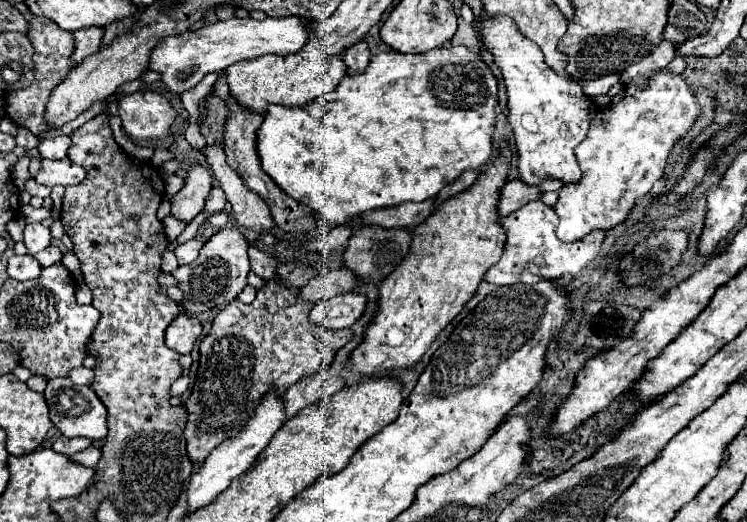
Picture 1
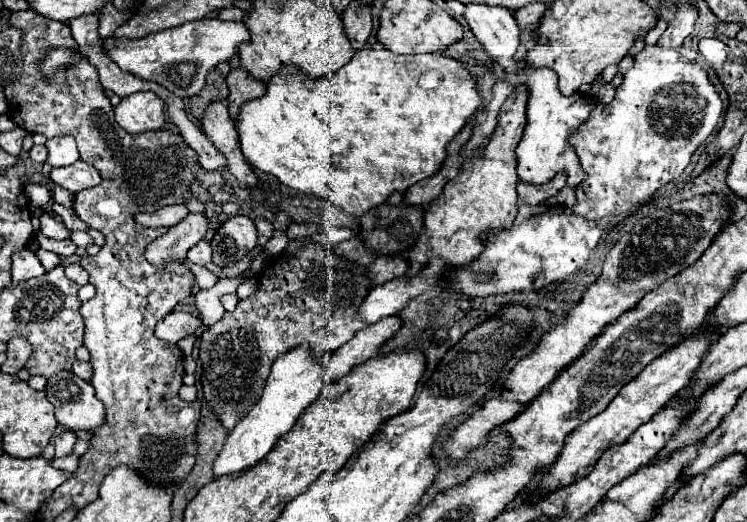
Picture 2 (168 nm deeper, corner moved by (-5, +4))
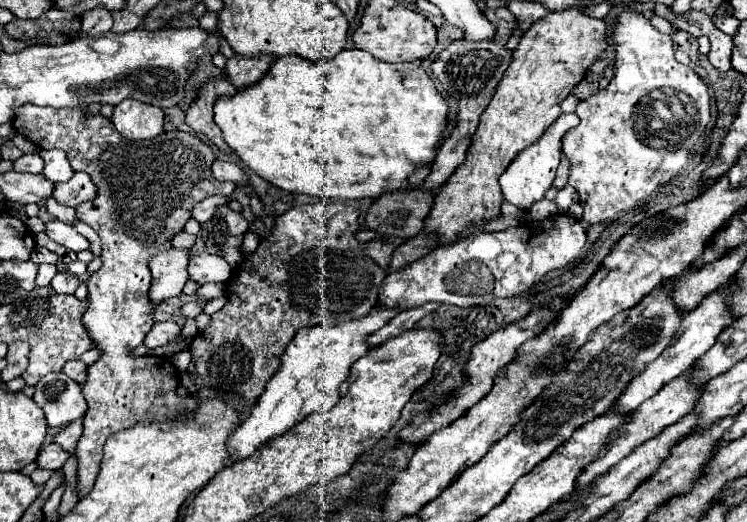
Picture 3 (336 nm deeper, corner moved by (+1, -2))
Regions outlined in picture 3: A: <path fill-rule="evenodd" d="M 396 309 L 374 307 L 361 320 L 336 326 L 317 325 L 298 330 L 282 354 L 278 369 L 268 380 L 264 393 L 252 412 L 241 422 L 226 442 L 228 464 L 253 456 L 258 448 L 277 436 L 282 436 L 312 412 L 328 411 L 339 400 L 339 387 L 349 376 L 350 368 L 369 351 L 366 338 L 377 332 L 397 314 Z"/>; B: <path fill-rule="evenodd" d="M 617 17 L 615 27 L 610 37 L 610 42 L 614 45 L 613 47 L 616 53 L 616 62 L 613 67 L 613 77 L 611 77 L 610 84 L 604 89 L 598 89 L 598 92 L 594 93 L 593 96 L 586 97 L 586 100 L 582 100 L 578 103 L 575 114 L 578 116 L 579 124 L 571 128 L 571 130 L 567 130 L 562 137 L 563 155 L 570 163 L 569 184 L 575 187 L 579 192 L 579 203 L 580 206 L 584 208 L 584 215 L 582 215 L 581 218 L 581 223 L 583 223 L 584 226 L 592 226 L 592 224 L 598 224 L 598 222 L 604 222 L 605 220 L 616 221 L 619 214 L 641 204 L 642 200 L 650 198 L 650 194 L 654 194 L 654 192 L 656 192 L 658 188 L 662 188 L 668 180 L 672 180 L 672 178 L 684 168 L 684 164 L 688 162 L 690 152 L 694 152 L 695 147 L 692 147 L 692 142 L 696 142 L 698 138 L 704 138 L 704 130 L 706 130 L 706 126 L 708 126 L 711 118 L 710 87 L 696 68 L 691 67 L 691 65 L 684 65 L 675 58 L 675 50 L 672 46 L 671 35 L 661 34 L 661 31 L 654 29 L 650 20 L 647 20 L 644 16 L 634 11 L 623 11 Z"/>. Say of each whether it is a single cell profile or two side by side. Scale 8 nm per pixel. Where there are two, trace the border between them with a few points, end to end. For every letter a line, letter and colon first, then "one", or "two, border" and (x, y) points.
A: one
B: one

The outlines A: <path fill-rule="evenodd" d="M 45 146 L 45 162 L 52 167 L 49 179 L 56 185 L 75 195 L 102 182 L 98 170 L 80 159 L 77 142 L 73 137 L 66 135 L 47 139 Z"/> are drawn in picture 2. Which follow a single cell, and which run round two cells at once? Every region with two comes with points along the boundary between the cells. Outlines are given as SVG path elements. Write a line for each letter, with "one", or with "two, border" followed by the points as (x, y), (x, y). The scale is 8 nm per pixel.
A: two, border (79, 159), (69, 165), (52, 168)

